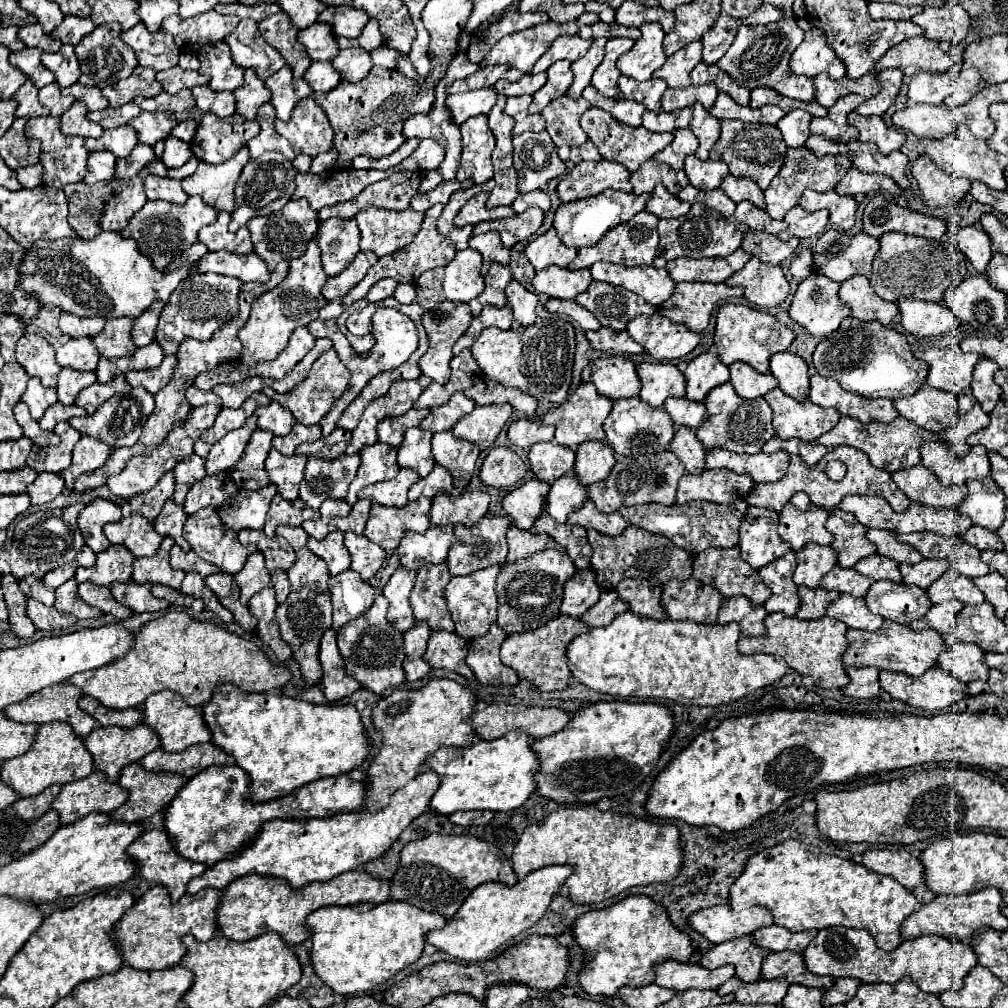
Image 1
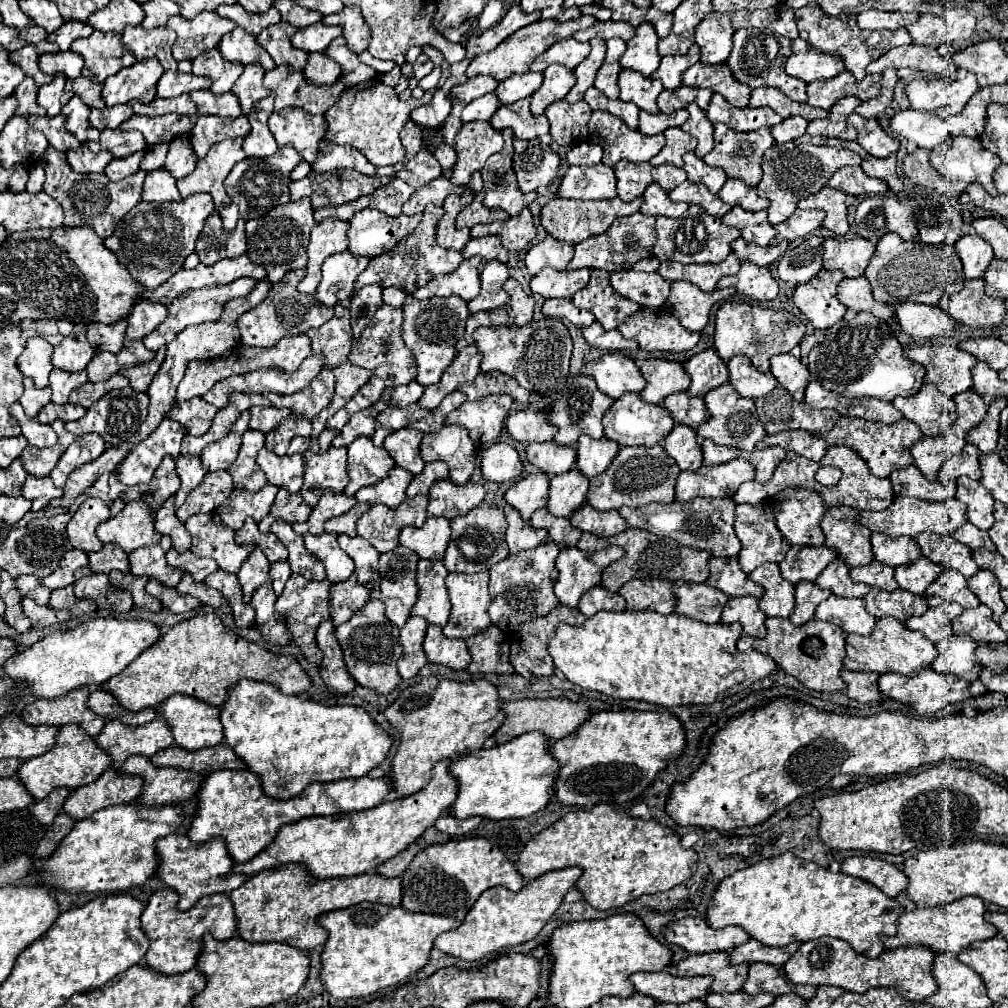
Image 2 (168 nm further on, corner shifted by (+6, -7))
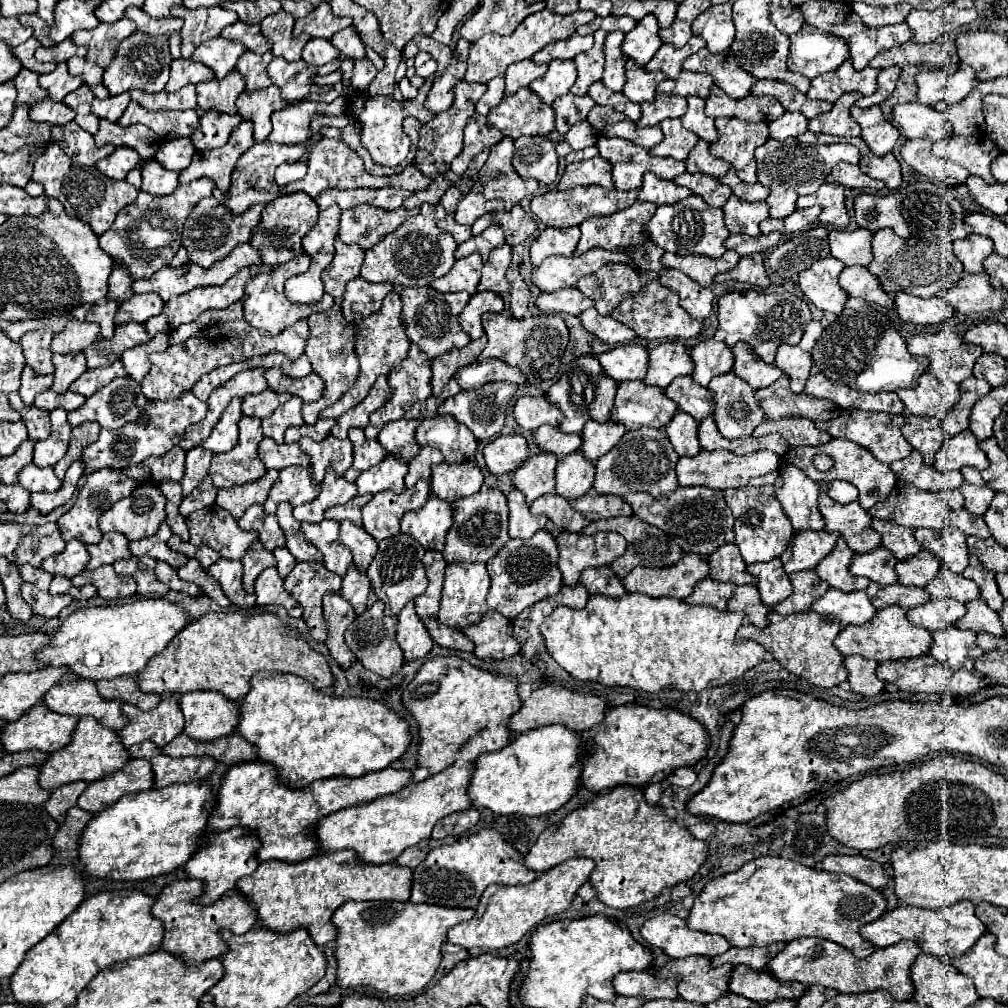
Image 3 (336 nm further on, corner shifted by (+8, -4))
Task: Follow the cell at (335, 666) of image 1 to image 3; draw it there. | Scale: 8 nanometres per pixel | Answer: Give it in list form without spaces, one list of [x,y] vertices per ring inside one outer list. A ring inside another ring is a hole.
[[[334,591],[334,593],[324,595],[324,619],[328,621],[326,645],[330,649],[330,655],[344,669],[348,669],[354,659],[354,653],[348,649],[344,633],[346,633],[348,625],[356,619],[356,611],[346,599],[342,599],[340,591]]]

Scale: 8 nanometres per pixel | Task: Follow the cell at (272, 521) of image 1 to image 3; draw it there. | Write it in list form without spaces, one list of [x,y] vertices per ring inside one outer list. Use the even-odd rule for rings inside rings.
[[[310,465],[308,467],[288,467],[280,471],[280,477],[276,479],[264,503],[264,509],[266,513],[276,513],[276,507],[282,501],[288,501],[294,507],[304,505],[304,503],[314,501],[318,493],[320,493],[320,483],[314,481]]]

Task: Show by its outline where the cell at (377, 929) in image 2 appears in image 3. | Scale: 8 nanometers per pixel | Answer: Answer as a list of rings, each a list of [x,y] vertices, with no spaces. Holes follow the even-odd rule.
[[[348,901],[342,903],[334,915],[332,923],[338,927],[336,937],[336,959],[338,959],[338,985],[348,987],[374,987],[376,991],[396,995],[408,995],[428,987],[432,977],[436,975],[442,961],[442,945],[446,943],[446,933],[450,927],[468,921],[474,917],[474,909],[456,909],[456,907],[440,907],[430,903],[396,903],[396,901]]]

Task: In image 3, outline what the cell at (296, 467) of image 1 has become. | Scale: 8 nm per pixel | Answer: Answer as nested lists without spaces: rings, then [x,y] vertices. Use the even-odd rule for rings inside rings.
[[[264,437],[260,441],[260,457],[268,469],[284,469],[290,465],[310,465],[308,453],[304,453],[298,443],[282,443],[278,445],[270,437]]]

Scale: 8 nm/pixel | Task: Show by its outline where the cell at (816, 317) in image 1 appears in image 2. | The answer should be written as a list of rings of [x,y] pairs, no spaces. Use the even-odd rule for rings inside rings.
[[[820,270],[812,280],[798,284],[794,304],[808,318],[814,330],[826,330],[842,320],[846,306],[838,300],[838,284],[842,272]]]

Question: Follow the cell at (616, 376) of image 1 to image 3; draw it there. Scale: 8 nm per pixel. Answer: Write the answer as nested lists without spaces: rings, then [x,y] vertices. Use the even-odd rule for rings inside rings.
[[[620,345],[612,351],[600,353],[598,361],[618,383],[644,379],[648,371],[648,349],[642,345]]]

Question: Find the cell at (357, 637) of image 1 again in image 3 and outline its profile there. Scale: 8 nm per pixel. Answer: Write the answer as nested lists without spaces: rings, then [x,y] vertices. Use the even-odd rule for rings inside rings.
[[[376,601],[372,607],[368,607],[362,615],[356,617],[356,621],[348,627],[346,633],[348,647],[354,651],[356,659],[360,659],[366,669],[378,673],[380,677],[390,677],[392,673],[398,673],[404,663],[404,653],[396,643],[396,623],[398,619],[394,615],[384,615],[384,603]]]

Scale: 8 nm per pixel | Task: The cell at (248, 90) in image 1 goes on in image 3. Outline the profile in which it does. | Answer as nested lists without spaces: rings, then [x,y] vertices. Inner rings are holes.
[[[246,51],[238,63],[236,63],[236,69],[244,75],[244,81],[246,81],[246,89],[248,91],[256,91],[256,89],[266,89],[272,85],[268,73],[266,73],[266,67],[268,63],[274,59],[274,55],[268,51],[268,53],[252,53],[252,51]]]

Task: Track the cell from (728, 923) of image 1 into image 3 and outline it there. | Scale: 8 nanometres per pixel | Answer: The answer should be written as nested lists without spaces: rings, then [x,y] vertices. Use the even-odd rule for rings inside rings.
[[[662,913],[648,919],[642,925],[640,935],[646,943],[662,949],[670,959],[684,959],[690,955],[716,957],[730,949],[724,937],[690,931],[684,919],[670,913]]]

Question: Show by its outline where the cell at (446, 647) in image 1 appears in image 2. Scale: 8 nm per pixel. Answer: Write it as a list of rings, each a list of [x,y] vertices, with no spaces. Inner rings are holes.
[[[428,626],[424,652],[432,664],[442,664],[450,670],[466,670],[470,664],[470,654],[464,640],[448,640],[438,626]]]

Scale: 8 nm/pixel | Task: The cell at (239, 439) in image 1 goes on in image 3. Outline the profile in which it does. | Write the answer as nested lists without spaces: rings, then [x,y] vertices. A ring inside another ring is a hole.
[[[234,397],[228,403],[220,421],[212,427],[210,435],[202,443],[204,449],[210,449],[212,453],[222,453],[222,451],[228,451],[236,445],[236,441],[238,441],[238,421],[242,417],[240,405],[242,405],[240,397]]]

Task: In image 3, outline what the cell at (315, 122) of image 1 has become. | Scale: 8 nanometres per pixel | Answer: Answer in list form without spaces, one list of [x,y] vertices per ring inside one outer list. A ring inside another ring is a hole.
[[[340,95],[334,103],[314,103],[314,101],[300,101],[286,109],[280,109],[272,113],[272,133],[268,135],[268,141],[272,143],[304,143],[310,133],[310,119],[314,113],[328,113],[328,115],[340,115],[348,107],[348,99]]]

